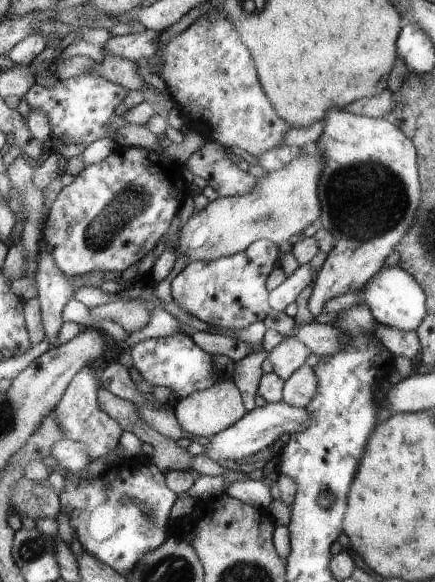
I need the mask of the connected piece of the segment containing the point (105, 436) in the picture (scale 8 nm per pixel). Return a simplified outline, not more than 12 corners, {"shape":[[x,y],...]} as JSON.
{"shape":[[83,367],[53,413],[89,459],[116,451],[123,426],[99,404],[100,379]]}

